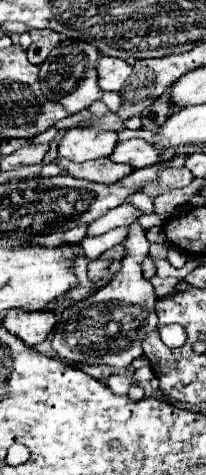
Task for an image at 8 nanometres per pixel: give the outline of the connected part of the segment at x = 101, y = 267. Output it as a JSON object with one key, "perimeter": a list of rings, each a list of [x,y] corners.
{"perimeter":[[[96,259],[96,261],[90,261],[88,263],[88,277],[92,279],[92,281],[96,281],[100,287],[102,285],[106,285],[108,281],[104,281],[104,277],[108,275],[106,271],[108,271],[108,267],[112,265],[112,259]]]}

